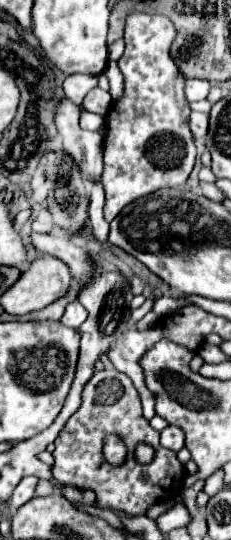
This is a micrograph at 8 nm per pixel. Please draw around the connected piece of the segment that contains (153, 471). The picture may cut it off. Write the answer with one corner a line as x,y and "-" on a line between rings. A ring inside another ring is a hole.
106,368
102,372
96,372
92,380
86,384
82,392
80,410
68,420
68,424
56,438
54,442
56,462
52,472
54,472
54,478
64,484
94,490
100,506
110,506
132,516
144,514
148,506
156,502
172,500
176,494
180,494
182,480
186,476
184,466
176,458
176,452
162,448
158,440
160,440
160,434
142,416
140,394
134,388
132,380
128,380
128,376
124,376
122,372
116,372
114,368
-
114,432
124,432
124,446
128,448
128,456
122,466
108,464
102,454
104,438
-
138,442
154,444
156,458
152,464
144,466
134,460
134,446

